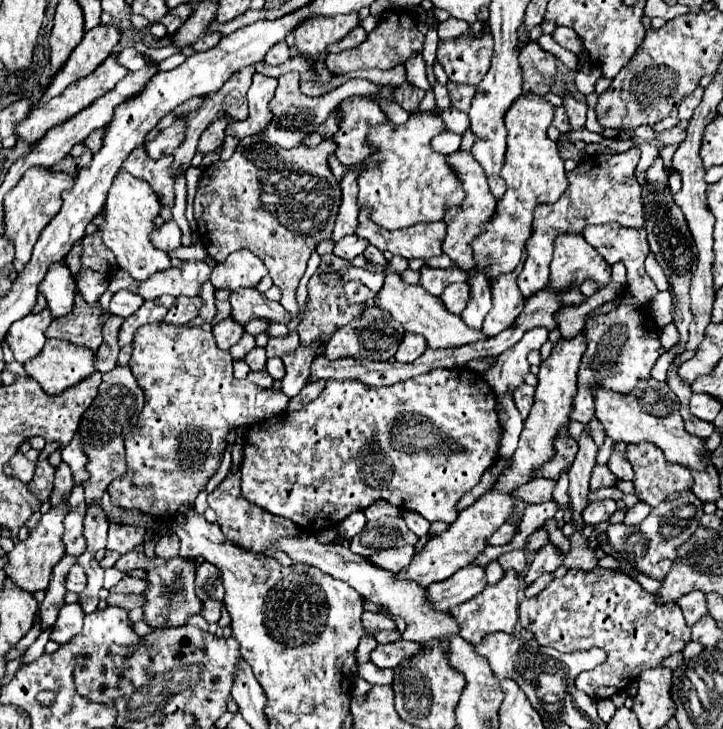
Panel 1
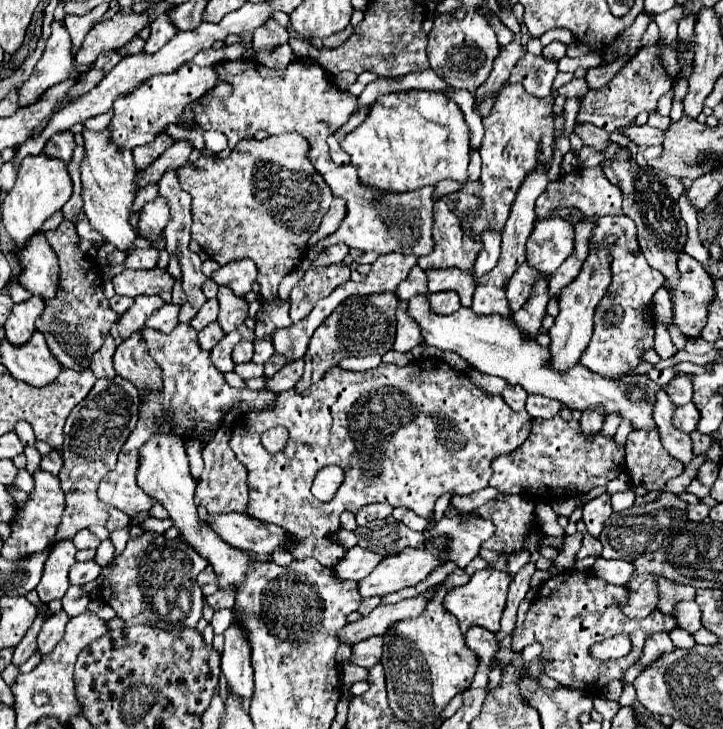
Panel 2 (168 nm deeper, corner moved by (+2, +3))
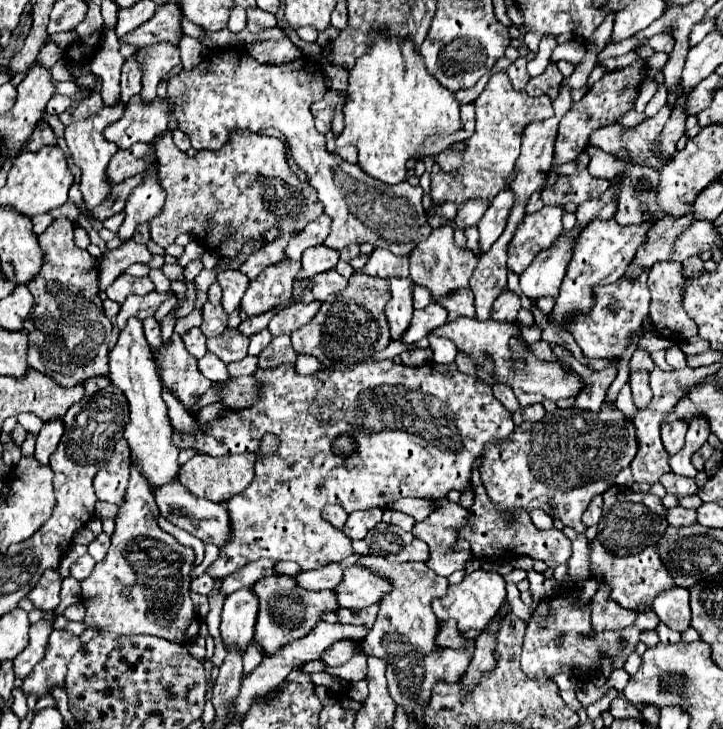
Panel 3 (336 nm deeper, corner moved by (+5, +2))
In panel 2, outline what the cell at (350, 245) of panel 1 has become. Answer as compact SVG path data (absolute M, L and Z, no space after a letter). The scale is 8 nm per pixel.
M334 244L330 248L326 248L316 260L314 260L314 266L322 266L322 264L338 264L342 262L346 256L348 256L348 246L346 244Z

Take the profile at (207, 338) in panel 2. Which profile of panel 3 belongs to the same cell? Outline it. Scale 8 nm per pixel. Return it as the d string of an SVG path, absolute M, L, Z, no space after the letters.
M199 327L191 329L191 331L185 333L181 339L183 339L183 343L185 343L185 349L187 349L195 359L201 359L201 357L207 353L207 349L205 349L205 335L201 333Z

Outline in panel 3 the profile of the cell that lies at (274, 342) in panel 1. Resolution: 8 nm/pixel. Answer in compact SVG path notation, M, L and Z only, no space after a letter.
M279 261L277 265L269 265L265 273L249 283L249 289L241 301L241 309L247 315L259 315L289 301L299 267L299 261Z

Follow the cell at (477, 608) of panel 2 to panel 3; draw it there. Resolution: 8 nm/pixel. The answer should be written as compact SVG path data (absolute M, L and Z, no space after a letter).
M473 571L471 575L467 575L461 583L457 585L449 585L445 597L439 597L431 603L433 613L437 615L437 619L455 619L457 627L461 631L483 631L485 625L497 615L497 611L501 609L501 605L505 603L505 579L495 573L495 571Z

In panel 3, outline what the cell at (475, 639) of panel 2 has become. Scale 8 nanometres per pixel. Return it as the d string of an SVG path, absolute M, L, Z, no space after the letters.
M439 621L441 629L437 633L437 645L441 647L463 647L467 643L465 637L461 637L455 621Z

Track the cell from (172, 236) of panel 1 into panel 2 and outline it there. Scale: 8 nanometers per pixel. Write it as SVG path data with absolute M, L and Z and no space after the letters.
M156 198L152 202L148 202L142 210L140 210L140 222L138 222L138 234L146 240L160 240L164 234L164 228L170 220L168 214L168 204L164 198Z

